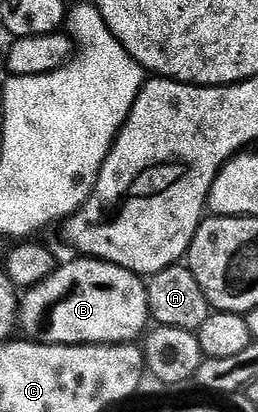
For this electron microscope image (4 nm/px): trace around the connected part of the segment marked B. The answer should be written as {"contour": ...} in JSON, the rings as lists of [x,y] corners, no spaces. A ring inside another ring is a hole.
{"contour":[[[76,259],[70,264],[62,263],[35,287],[24,289],[19,300],[20,331],[25,331],[22,333],[28,339],[39,344],[127,344],[136,341],[136,336],[146,331],[145,323],[151,320],[146,281],[136,272],[106,260]]]}

